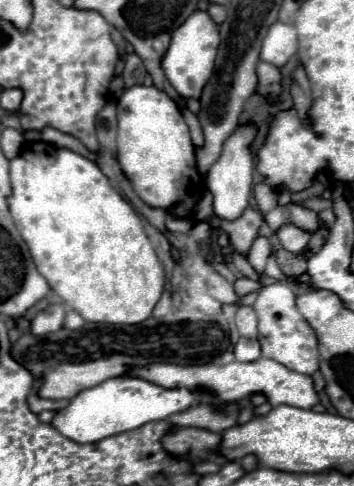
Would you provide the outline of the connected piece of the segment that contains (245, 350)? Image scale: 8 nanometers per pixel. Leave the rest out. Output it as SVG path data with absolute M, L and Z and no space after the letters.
M240 341L236 345L236 357L240 361L254 361L254 359L260 357L260 345L254 341L254 349L252 349L252 343L250 341L244 341L244 343Z

